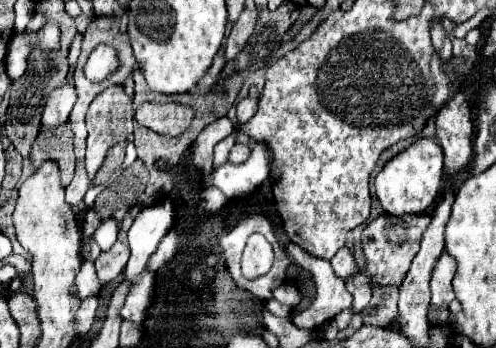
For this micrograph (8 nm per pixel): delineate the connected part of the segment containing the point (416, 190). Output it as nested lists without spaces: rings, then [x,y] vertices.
[[[419,138],[409,148],[385,162],[375,176],[375,194],[387,214],[421,214],[439,194],[443,178],[443,148],[433,138]]]

